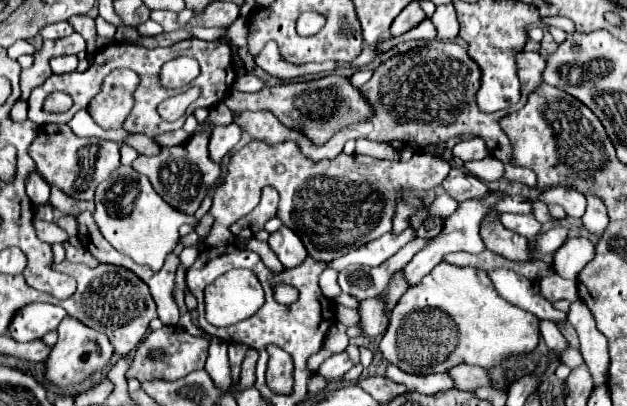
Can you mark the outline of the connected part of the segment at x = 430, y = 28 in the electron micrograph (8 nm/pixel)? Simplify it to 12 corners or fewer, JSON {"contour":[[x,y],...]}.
{"contour":[[426,18],[408,34],[380,44],[380,52],[406,40],[434,40],[434,24]]}

